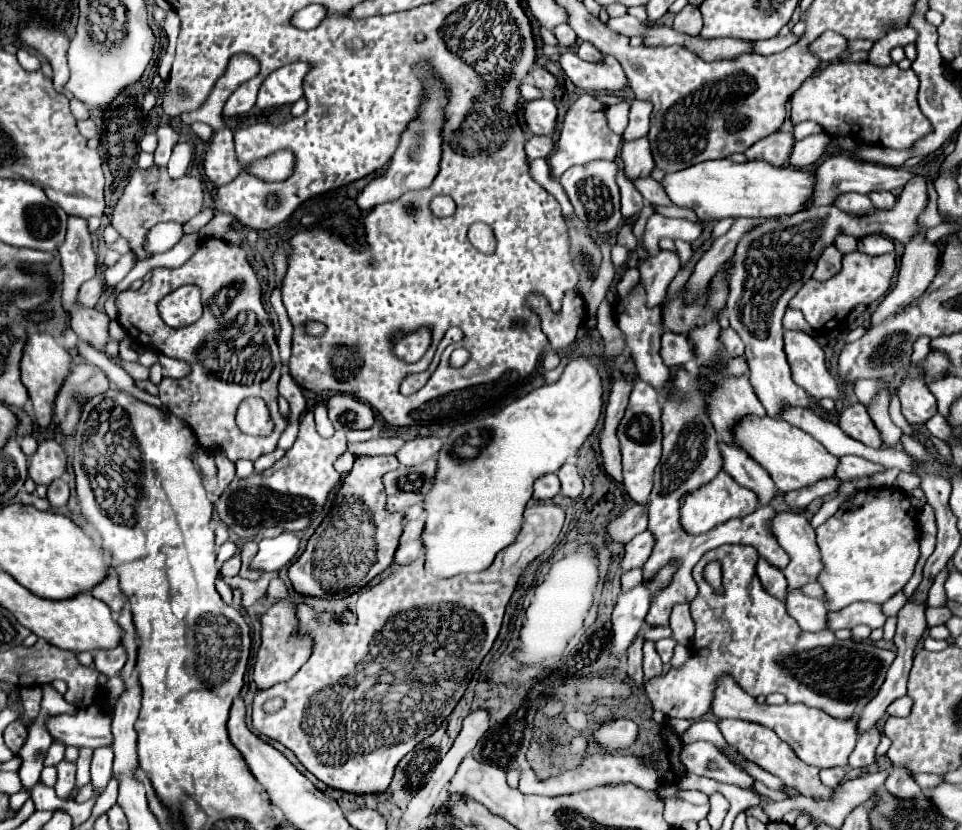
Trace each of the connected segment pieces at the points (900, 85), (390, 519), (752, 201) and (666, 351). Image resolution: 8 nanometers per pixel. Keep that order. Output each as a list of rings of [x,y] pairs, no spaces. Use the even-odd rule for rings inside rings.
[[[829,62],[815,80],[805,80],[791,96],[793,126],[805,120],[817,122],[829,136],[849,136],[855,142],[905,150],[933,132],[917,104],[919,78],[913,70],[901,70],[897,64],[885,68],[869,62]]]
[[[359,456],[347,476],[339,482],[331,508],[315,534],[307,540],[307,548],[301,556],[289,564],[289,580],[293,588],[311,596],[333,596],[343,598],[377,574],[391,566],[393,556],[399,548],[399,538],[405,526],[403,512],[389,512],[385,508],[385,486],[383,476],[397,470],[401,464],[397,456]],[[313,544],[327,544],[325,548],[313,548]]]
[[[729,158],[699,162],[691,168],[665,174],[661,180],[669,200],[679,208],[689,208],[699,220],[711,222],[721,218],[777,218],[791,216],[809,200],[813,188],[813,174],[797,168],[775,168],[769,162],[737,164]]]
[[[665,330],[661,338],[661,358],[665,366],[677,368],[677,366],[689,364],[695,360],[695,356],[697,356],[695,348],[687,334],[675,334],[675,332]]]

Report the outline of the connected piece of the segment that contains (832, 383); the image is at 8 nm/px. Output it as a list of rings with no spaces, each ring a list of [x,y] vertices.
[[[785,330],[785,354],[791,366],[793,380],[813,398],[831,398],[835,402],[847,400],[847,390],[839,384],[825,366],[821,346],[799,330]]]

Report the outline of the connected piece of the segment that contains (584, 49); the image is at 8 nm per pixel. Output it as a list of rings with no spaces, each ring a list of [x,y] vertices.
[[[583,42],[581,46],[579,46],[579,56],[583,58],[583,60],[589,60],[589,62],[597,62],[597,60],[601,60],[601,52],[593,46],[593,44],[589,44],[589,42]]]

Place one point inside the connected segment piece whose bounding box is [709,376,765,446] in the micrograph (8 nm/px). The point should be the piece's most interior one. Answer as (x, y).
(732, 400)

